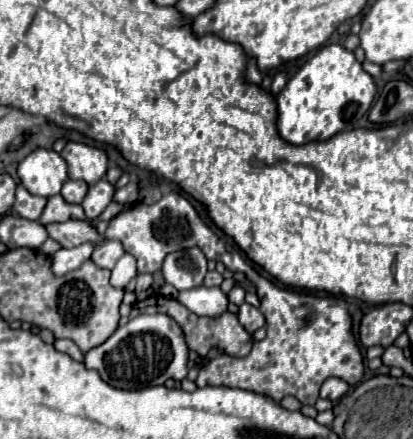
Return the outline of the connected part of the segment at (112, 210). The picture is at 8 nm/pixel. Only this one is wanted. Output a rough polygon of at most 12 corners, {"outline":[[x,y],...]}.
{"outline":[[112,201],[105,211],[91,223],[97,227],[99,221],[108,221],[119,214],[123,205]]}

